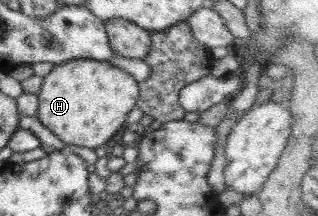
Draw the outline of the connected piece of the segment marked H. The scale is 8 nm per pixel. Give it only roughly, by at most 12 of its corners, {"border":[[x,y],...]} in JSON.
{"border":[[110,62],[53,64],[37,118],[68,145],[105,147],[137,105]]}

